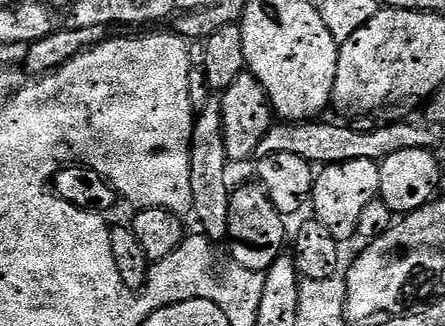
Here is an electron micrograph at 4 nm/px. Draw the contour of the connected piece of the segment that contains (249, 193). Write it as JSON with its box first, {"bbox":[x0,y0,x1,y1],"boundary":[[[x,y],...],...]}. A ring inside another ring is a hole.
{"bbox":[228,183,288,274],"boundary":[[[261,183],[246,184],[243,188],[235,187],[230,193],[230,205],[228,206],[228,245],[230,244],[229,259],[235,264],[244,266],[244,270],[252,270],[263,274],[269,272],[270,267],[278,261],[279,256],[283,255],[285,246],[288,244],[288,236],[286,240],[286,224],[287,221],[276,210],[276,206],[272,206],[272,198],[268,198],[266,189]]]}

